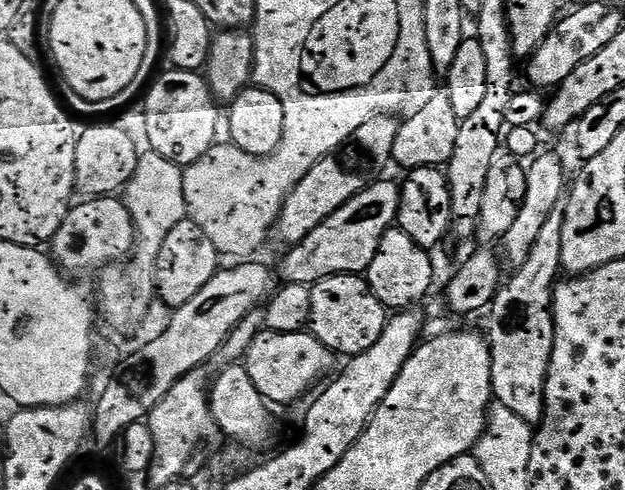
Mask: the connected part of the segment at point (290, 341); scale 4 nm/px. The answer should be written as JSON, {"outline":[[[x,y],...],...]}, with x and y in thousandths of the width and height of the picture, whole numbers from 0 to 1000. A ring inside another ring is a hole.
{"outline":[[[424,671],[392,720],[387,747],[394,761],[400,761],[406,794],[413,794],[413,802],[419,802],[430,824],[443,827],[442,822],[467,822],[472,814],[483,812],[517,765],[533,763],[531,747],[538,739],[538,718],[522,712],[522,704],[515,704],[515,696],[509,696],[509,688],[491,673],[445,680]]]}

